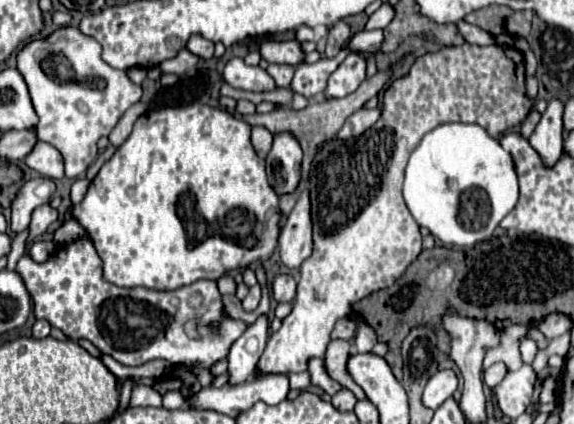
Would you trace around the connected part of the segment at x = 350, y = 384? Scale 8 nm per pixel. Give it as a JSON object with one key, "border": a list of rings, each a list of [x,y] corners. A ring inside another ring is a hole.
{"border":[[[332,340],[328,344],[326,356],[324,356],[324,366],[328,370],[328,376],[334,378],[336,382],[340,382],[344,388],[348,388],[358,400],[360,398],[366,400],[364,390],[360,390],[360,386],[346,372],[346,360],[348,360],[348,356],[350,356],[350,342],[346,342],[346,340]]]}

